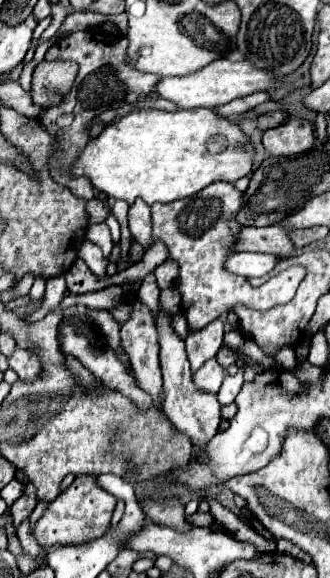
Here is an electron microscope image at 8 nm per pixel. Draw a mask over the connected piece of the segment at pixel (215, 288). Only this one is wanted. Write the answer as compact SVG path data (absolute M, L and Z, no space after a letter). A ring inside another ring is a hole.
M225 182L211 184L191 198L151 206L151 244L163 242L169 250L169 258L179 264L177 290L181 294L181 310L191 330L201 330L211 320L219 318L225 312L231 312L235 306L241 304L255 310L267 310L277 304L285 304L293 298L299 282L305 277L305 268L292 266L257 288L251 286L245 278L231 274L225 268L227 258L235 254L235 240L241 232L241 226L235 220L241 206L243 192L239 192L233 184Z

